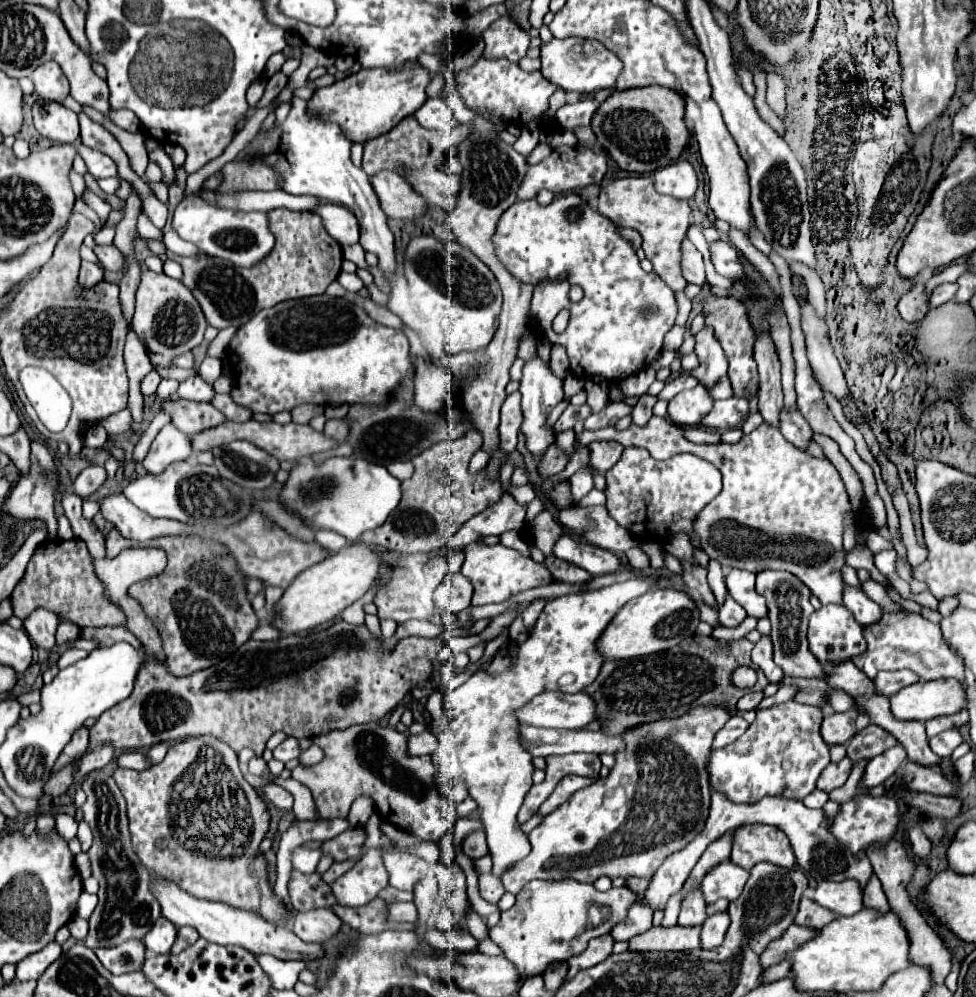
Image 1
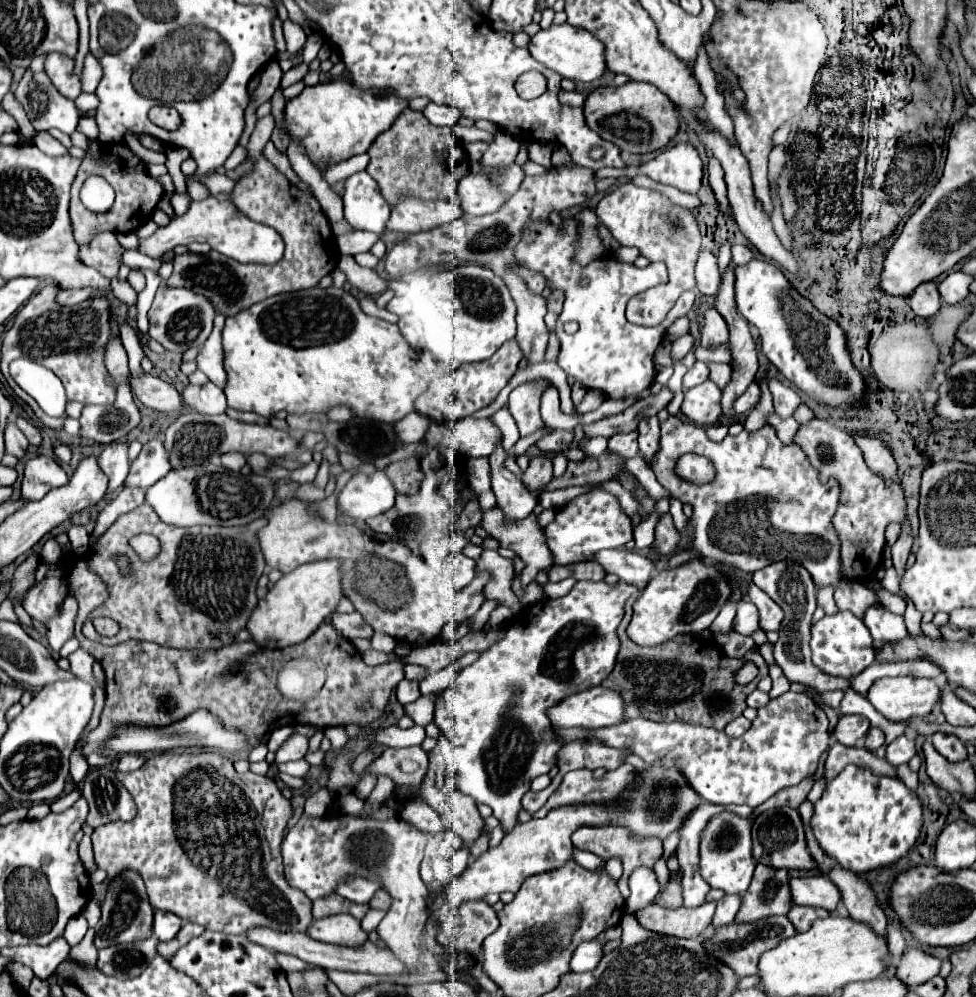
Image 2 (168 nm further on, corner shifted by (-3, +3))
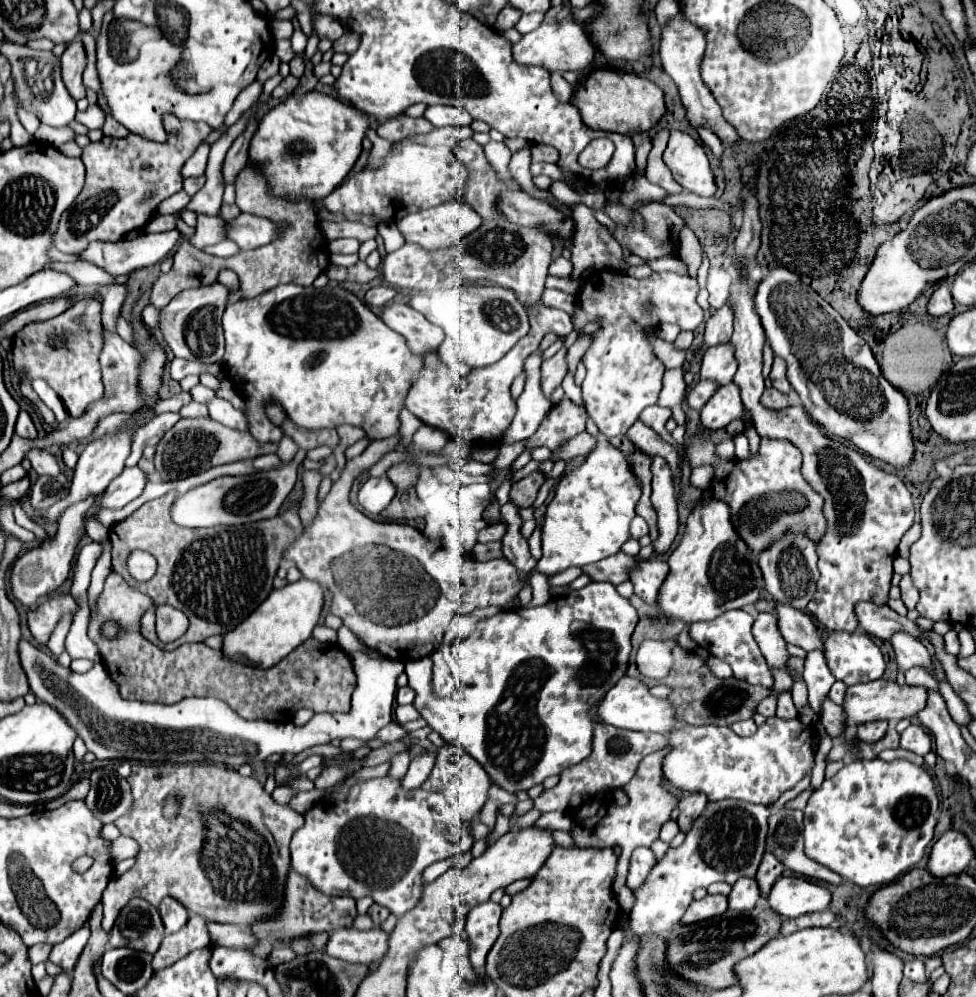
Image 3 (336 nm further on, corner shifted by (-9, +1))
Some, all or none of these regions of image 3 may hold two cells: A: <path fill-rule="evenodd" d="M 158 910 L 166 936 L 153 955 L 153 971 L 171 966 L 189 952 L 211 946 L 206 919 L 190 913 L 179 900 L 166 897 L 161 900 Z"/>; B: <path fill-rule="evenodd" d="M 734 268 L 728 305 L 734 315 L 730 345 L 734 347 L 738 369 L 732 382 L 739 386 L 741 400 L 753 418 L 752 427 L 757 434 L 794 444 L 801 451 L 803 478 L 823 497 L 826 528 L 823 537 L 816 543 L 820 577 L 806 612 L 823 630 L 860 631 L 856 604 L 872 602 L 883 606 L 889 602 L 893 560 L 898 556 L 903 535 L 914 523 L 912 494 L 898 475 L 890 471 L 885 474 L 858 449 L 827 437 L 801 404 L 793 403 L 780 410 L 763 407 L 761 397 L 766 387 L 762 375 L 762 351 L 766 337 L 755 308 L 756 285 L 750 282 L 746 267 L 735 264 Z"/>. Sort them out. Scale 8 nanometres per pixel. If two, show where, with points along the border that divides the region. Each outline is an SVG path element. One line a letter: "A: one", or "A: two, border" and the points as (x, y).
A: two, border (190, 913), (177, 931), (166, 935)
B: one

